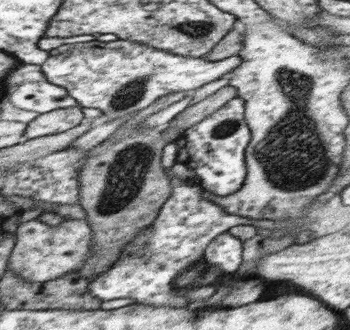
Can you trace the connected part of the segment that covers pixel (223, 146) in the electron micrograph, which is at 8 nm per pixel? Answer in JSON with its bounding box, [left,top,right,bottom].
[174,97,251,196]

